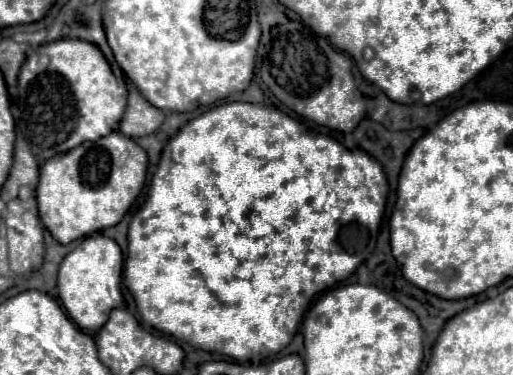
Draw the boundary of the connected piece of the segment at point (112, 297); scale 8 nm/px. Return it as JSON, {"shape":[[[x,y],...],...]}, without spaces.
{"shape":[[[102,232],[86,237],[60,263],[57,279],[58,297],[66,307],[70,319],[81,330],[100,329],[108,321],[110,311],[118,303],[122,303],[122,265],[124,257],[118,243],[110,237],[104,237]]]}

